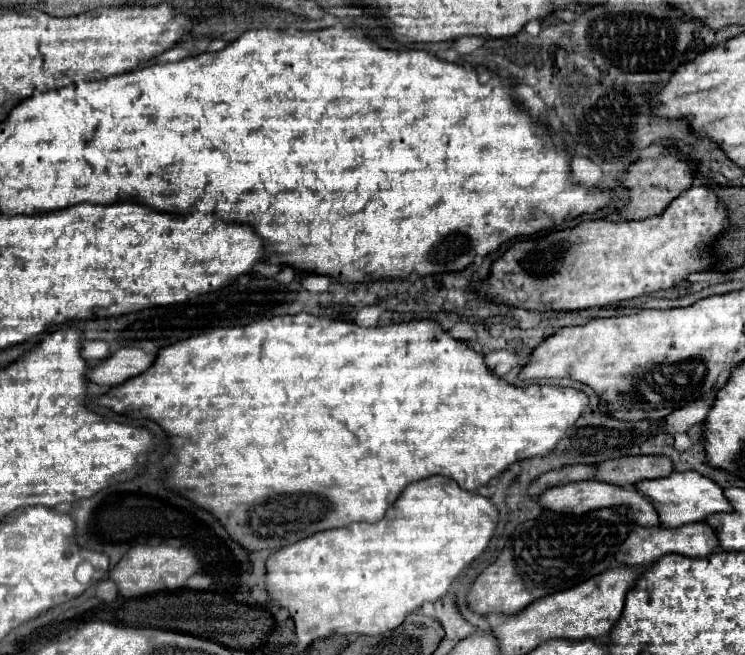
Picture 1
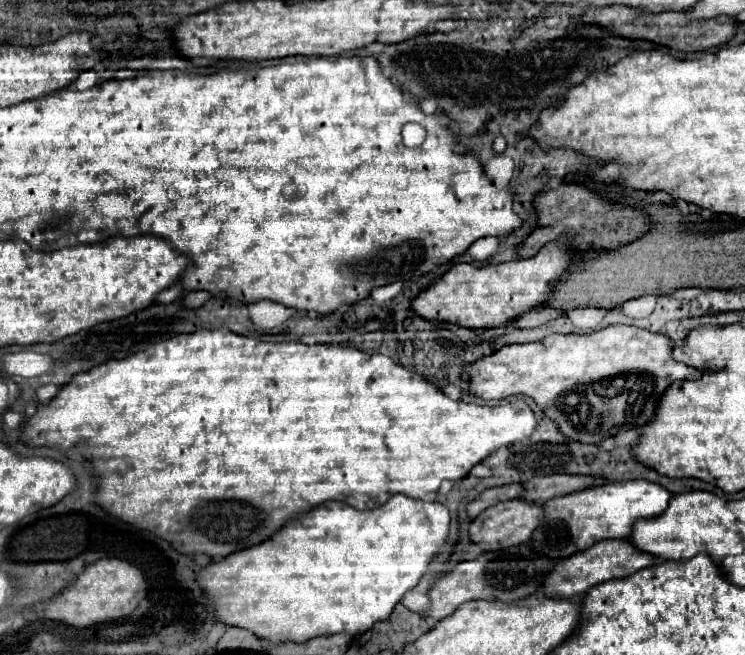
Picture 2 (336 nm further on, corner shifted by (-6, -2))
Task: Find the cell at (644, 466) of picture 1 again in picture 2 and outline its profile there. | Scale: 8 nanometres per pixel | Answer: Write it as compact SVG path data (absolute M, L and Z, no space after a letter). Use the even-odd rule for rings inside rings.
M550 474L544 478L532 478L524 484L526 492L522 498L528 498L530 502L546 502L556 496L574 494L580 490L586 490L590 486L606 484L606 478L594 478L594 476L578 476L578 474Z

